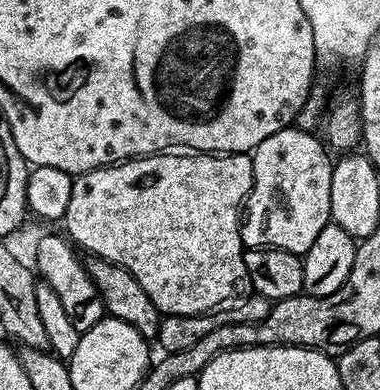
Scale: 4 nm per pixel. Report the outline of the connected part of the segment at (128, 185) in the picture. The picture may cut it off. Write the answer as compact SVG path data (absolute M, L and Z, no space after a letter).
M161 152L149 154L142 158L129 158L127 162L117 162L115 166L103 166L97 170L87 170L85 174L75 175L70 192L70 204L66 207L62 219L67 237L81 251L89 250L89 255L105 258L114 264L124 266L138 284L154 300L154 308L160 310L161 315L177 314L178 316L194 316L206 314L225 304L232 304L241 296L252 290L252 281L246 272L244 263L245 245L240 238L240 224L242 221L242 207L245 205L248 193L252 187L252 155L243 154L217 154L215 152Z

